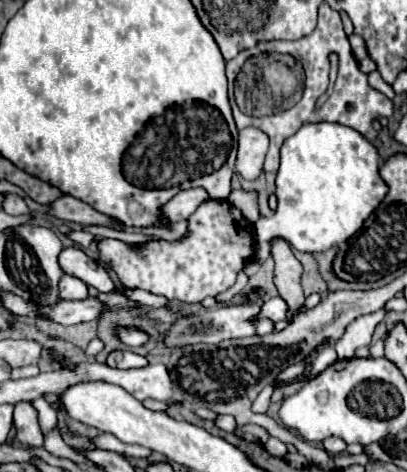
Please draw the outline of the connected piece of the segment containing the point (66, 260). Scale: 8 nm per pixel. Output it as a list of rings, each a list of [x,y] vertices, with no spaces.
[[[63,248],[59,254],[59,266],[65,274],[83,280],[87,286],[95,286],[99,292],[117,292],[117,286],[109,278],[107,270],[79,248]]]

